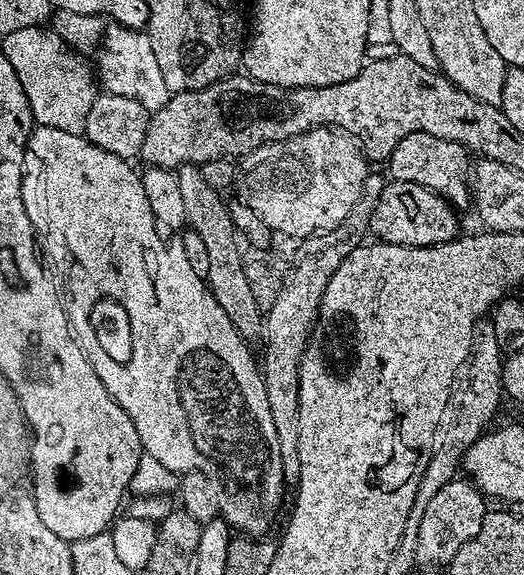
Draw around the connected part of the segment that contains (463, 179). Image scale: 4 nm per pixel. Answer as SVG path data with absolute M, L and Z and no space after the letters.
M412 133L399 139L397 146L390 151L387 158L390 173L388 176L394 181L406 181L427 187L432 193L438 193L445 198L450 205L460 207L464 201L466 204L469 197L465 156L466 150L454 141L439 139L426 133Z

